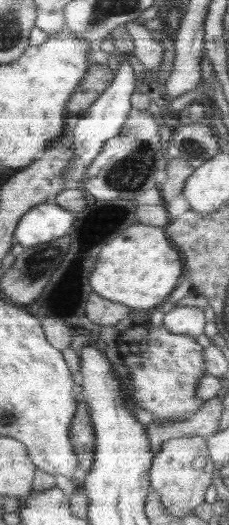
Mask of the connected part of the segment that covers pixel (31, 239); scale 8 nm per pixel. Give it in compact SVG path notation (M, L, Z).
M52 200L31 209L18 224L16 243L25 248L34 247L44 241L62 237L74 221L74 215L70 211Z

